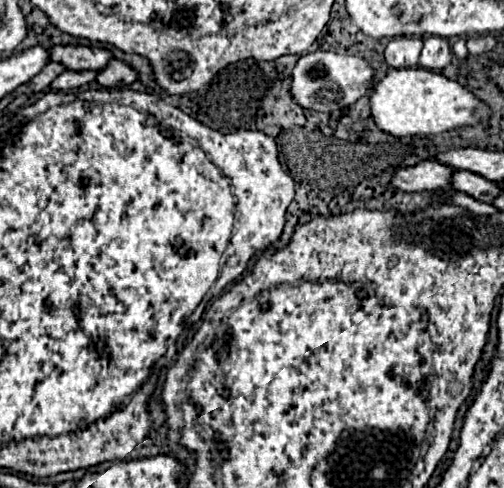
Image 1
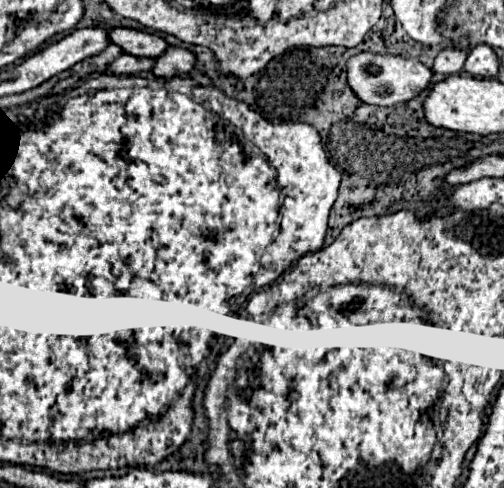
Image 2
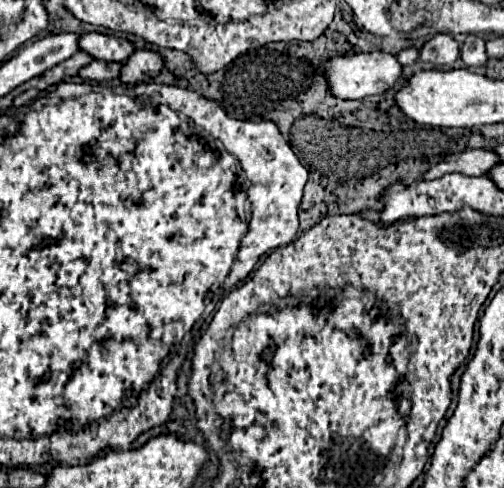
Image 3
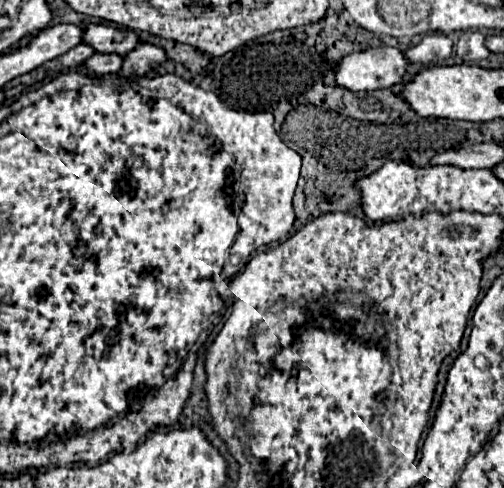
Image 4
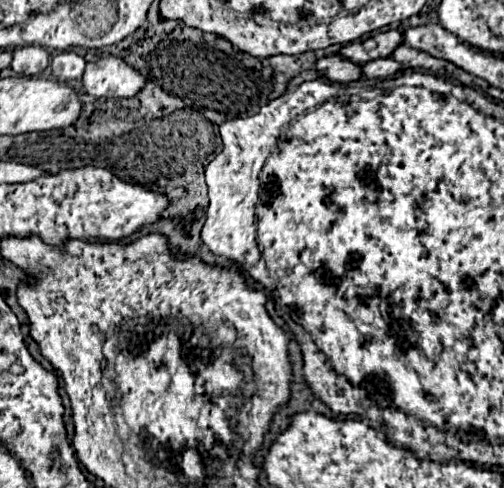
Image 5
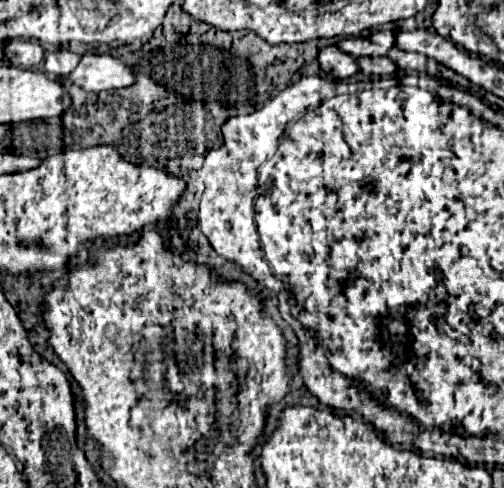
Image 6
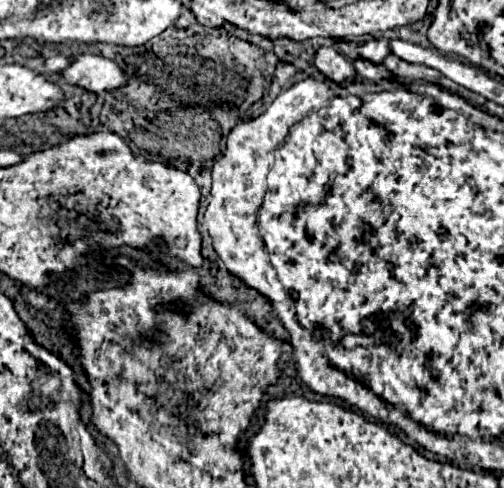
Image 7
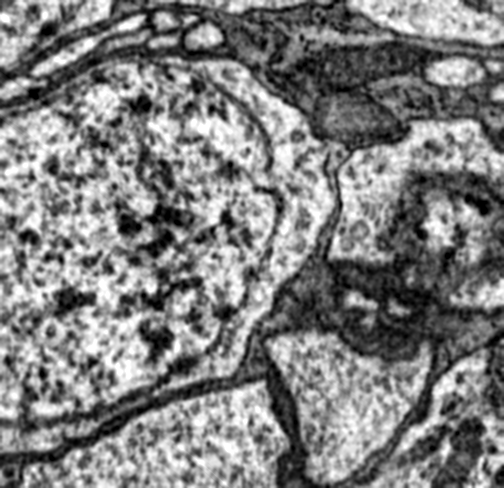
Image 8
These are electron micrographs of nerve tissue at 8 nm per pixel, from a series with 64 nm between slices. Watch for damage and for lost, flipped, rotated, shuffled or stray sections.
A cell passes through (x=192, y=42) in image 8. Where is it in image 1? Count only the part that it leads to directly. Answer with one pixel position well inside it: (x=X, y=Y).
(x=116, y=74)

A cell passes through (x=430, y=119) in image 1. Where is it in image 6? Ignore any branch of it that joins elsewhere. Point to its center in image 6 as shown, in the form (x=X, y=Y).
(x=8, y=95)

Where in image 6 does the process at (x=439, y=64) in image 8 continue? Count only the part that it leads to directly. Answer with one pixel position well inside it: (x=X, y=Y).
(x=101, y=73)

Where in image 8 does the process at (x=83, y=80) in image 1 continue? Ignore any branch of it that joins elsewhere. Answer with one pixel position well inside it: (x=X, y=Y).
(x=170, y=41)

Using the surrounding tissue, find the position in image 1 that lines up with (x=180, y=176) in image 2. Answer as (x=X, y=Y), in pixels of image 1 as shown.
(x=138, y=189)

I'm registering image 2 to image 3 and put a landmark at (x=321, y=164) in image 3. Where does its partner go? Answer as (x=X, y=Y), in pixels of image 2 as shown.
(x=357, y=166)

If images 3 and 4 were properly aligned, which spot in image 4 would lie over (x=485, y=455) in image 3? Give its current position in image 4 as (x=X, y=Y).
(x=478, y=449)

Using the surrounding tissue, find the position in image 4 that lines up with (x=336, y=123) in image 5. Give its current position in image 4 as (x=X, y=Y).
(x=156, y=120)

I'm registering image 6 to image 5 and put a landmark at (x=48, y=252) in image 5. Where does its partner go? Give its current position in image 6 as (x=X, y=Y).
(x=55, y=245)

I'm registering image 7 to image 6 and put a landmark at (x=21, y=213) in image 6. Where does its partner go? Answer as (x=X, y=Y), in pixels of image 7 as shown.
(x=17, y=210)

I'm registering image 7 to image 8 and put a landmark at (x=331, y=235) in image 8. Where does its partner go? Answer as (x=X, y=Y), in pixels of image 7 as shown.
(x=208, y=249)

